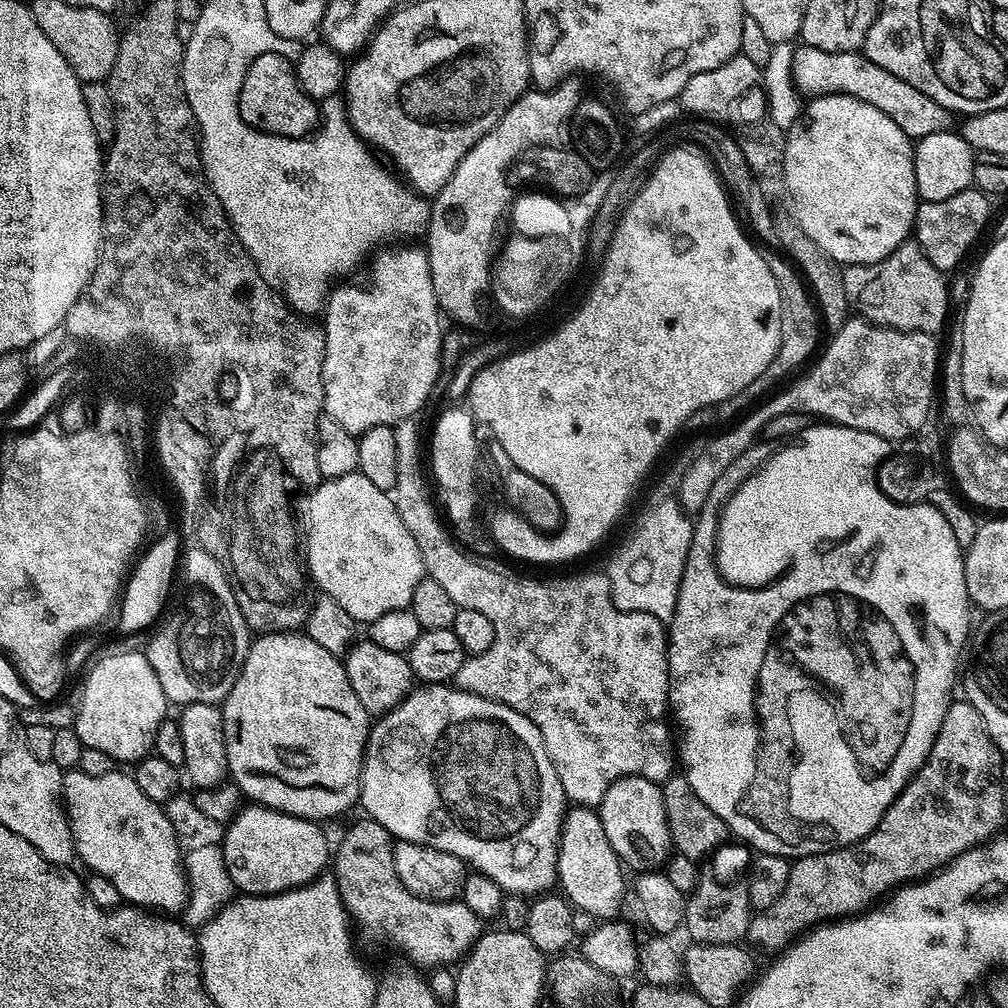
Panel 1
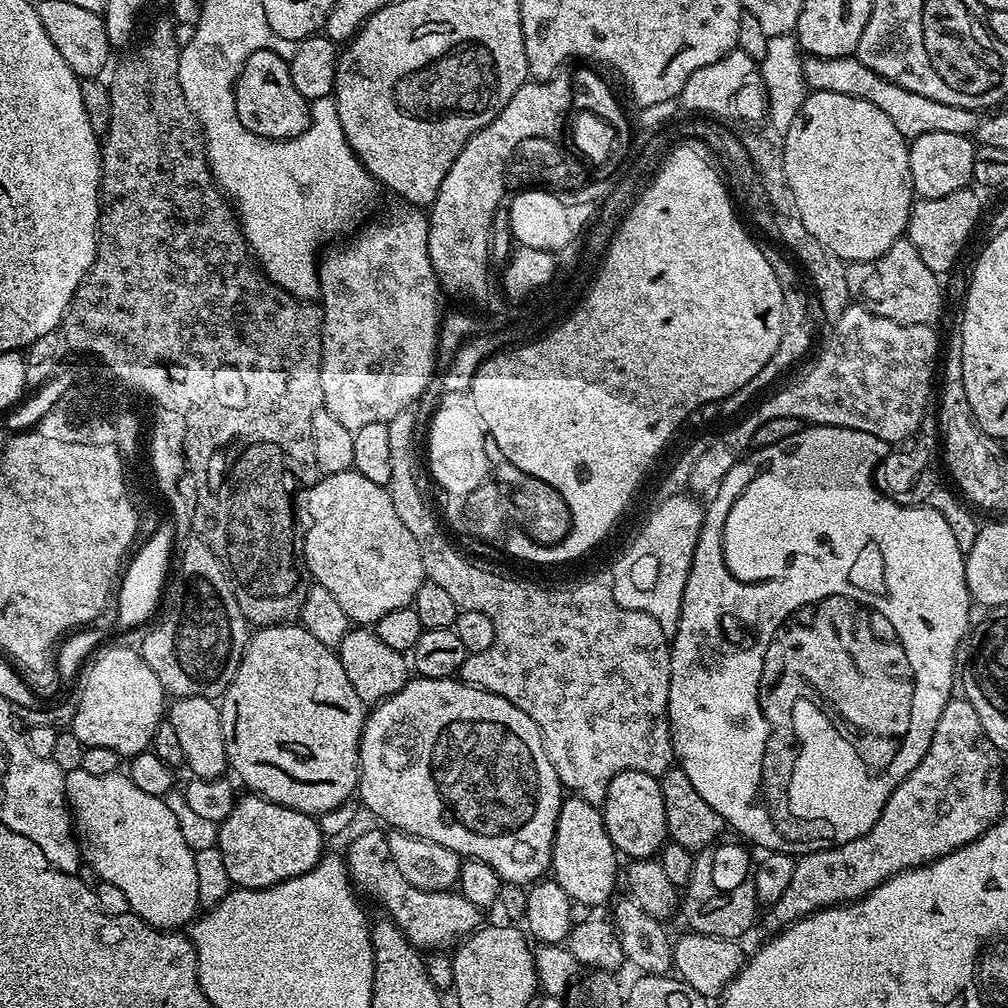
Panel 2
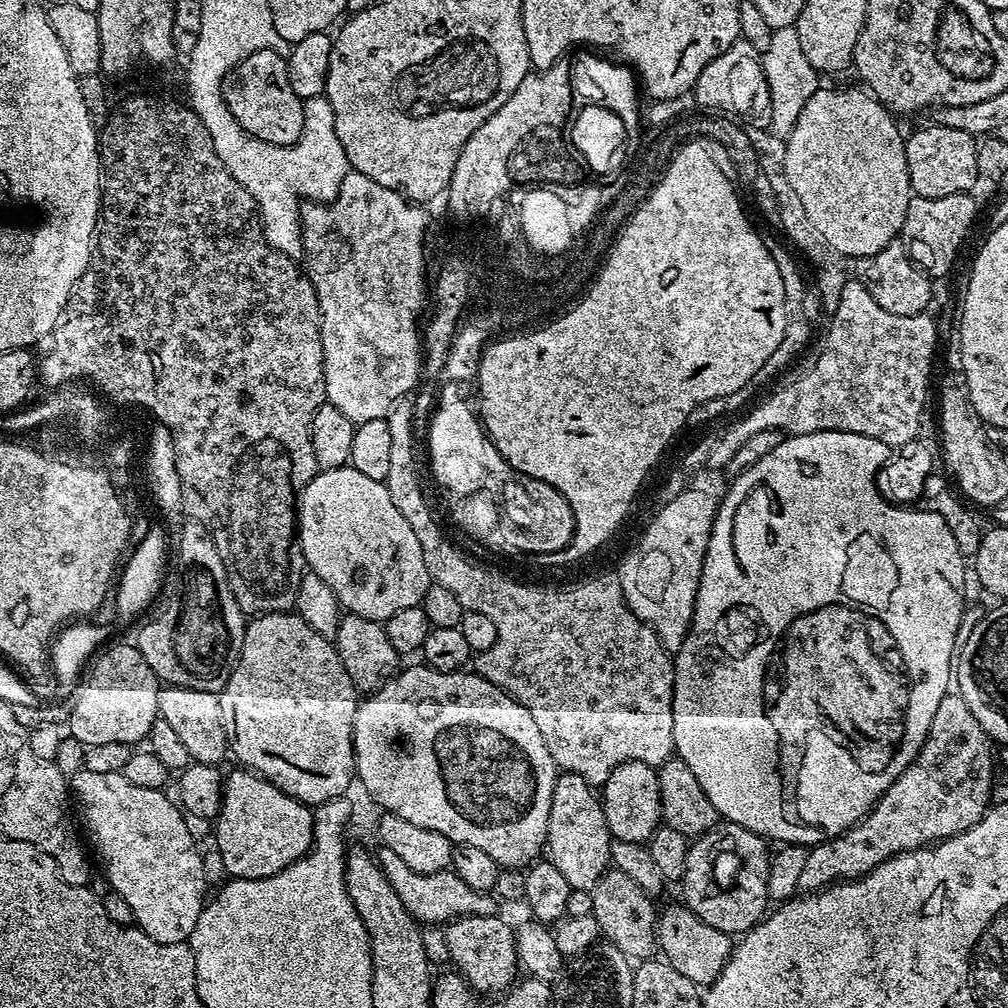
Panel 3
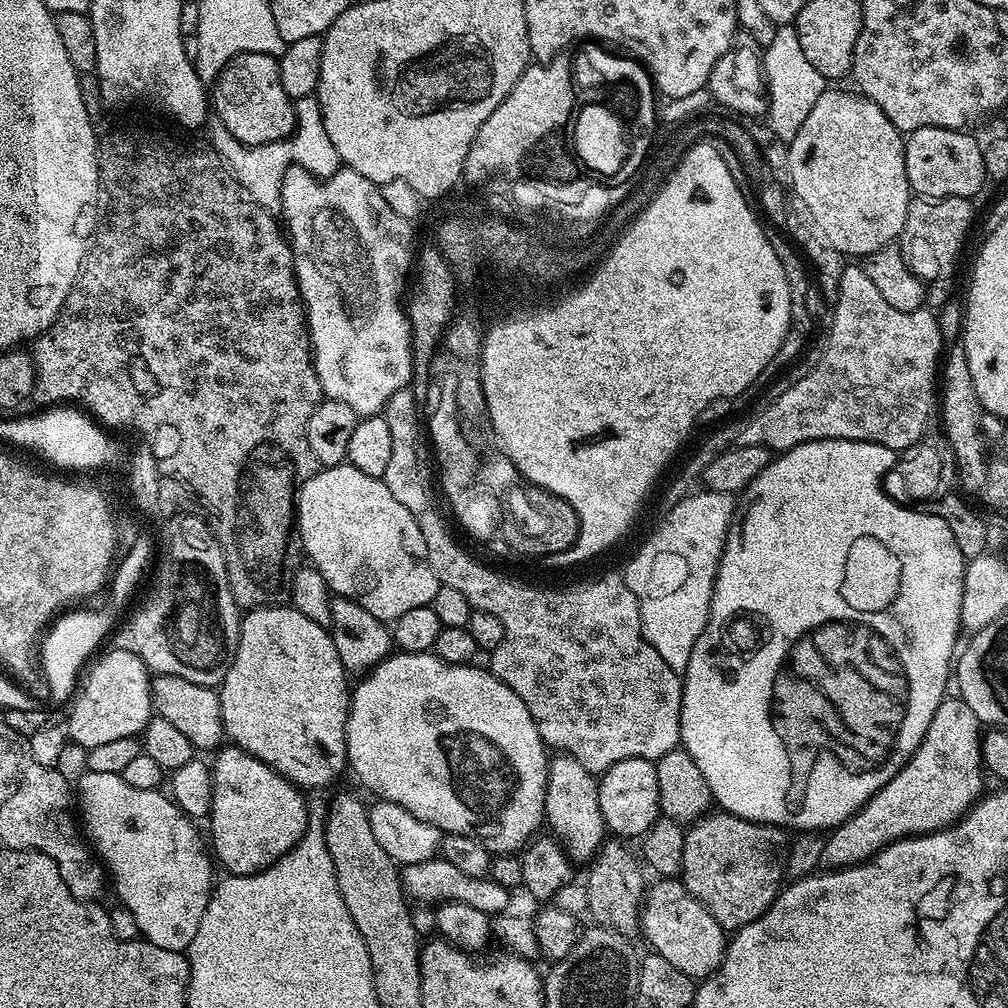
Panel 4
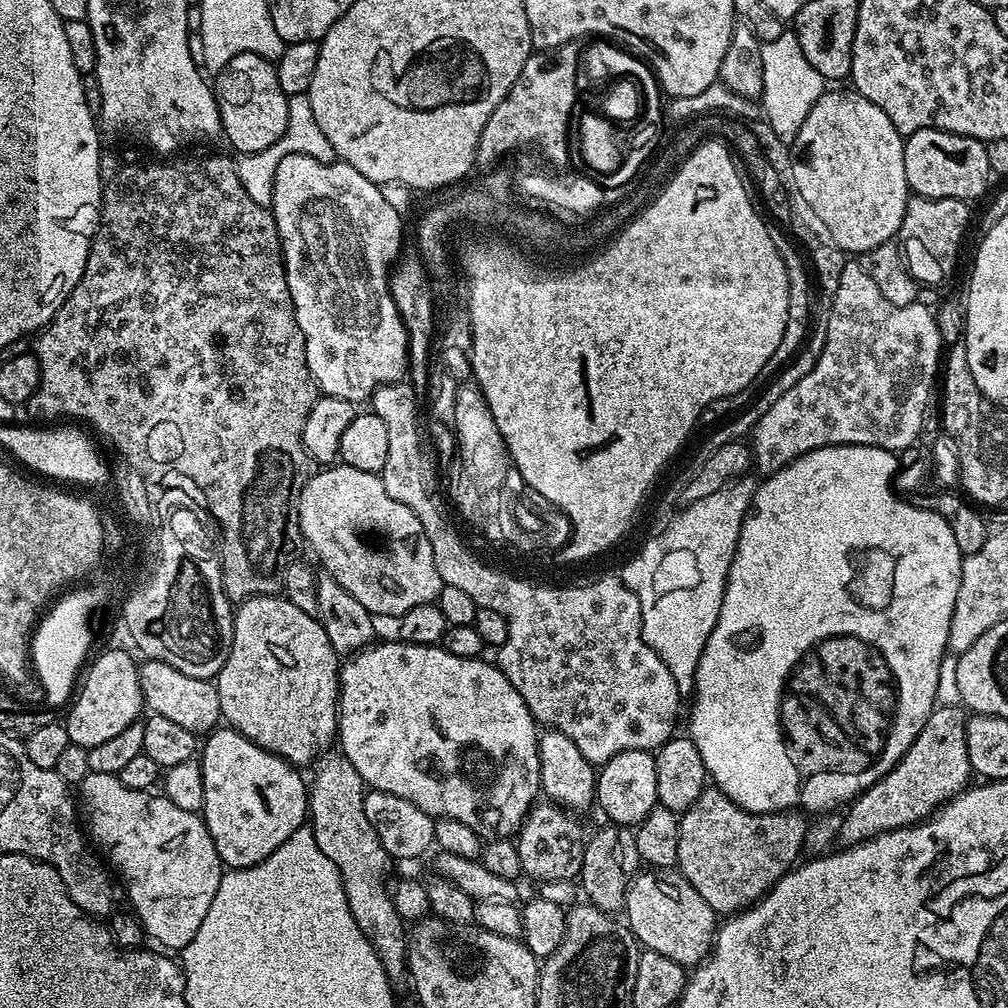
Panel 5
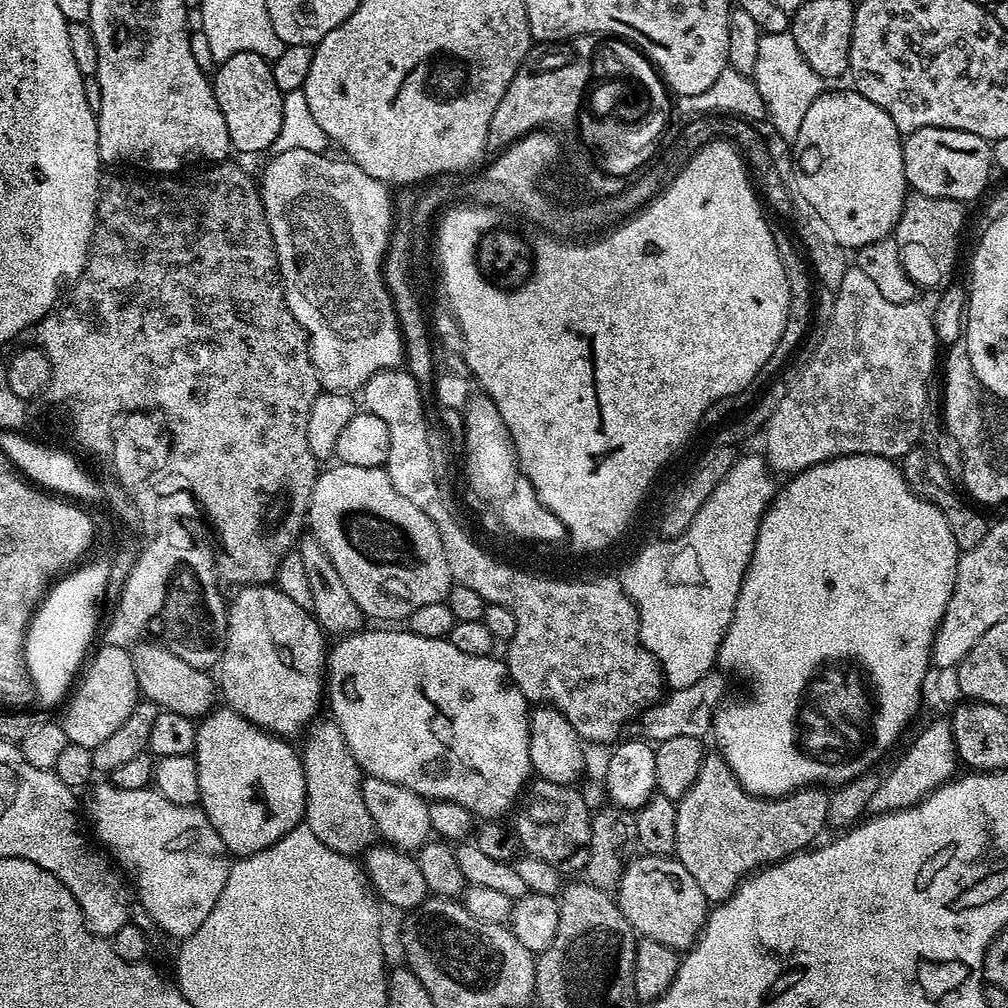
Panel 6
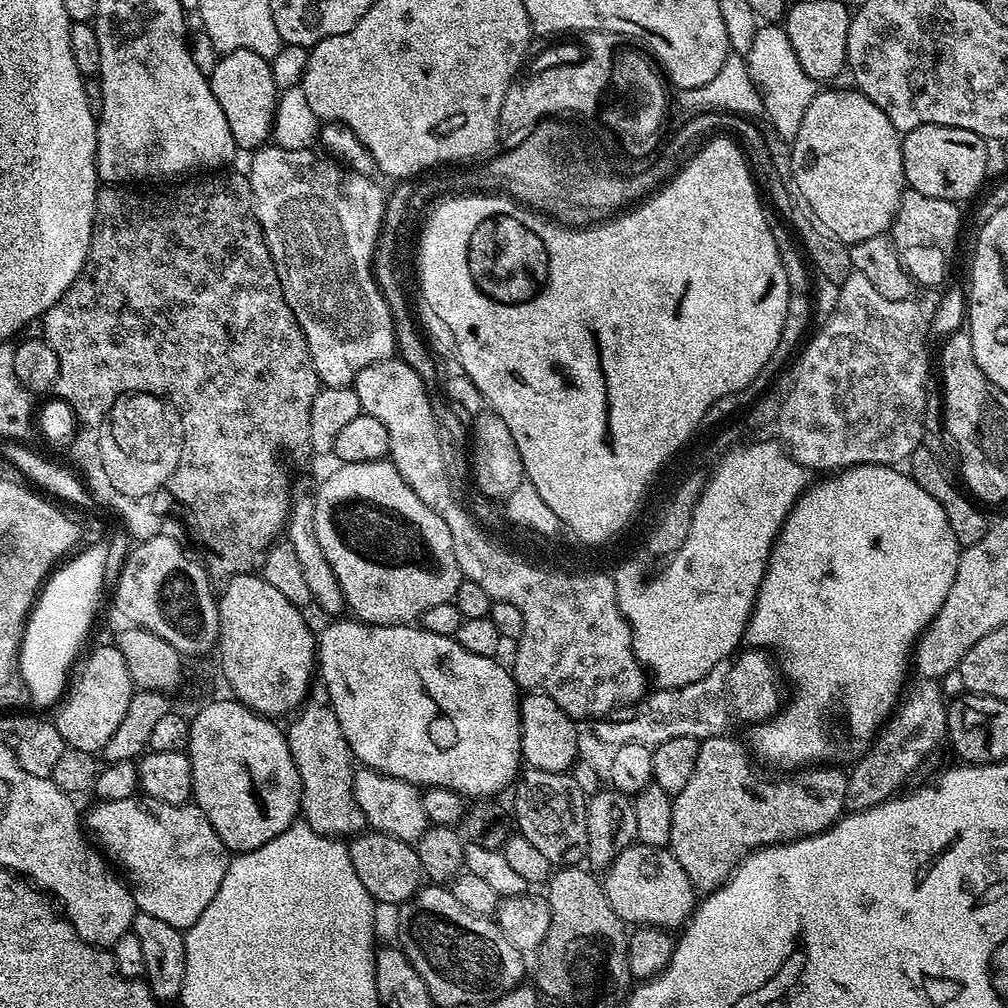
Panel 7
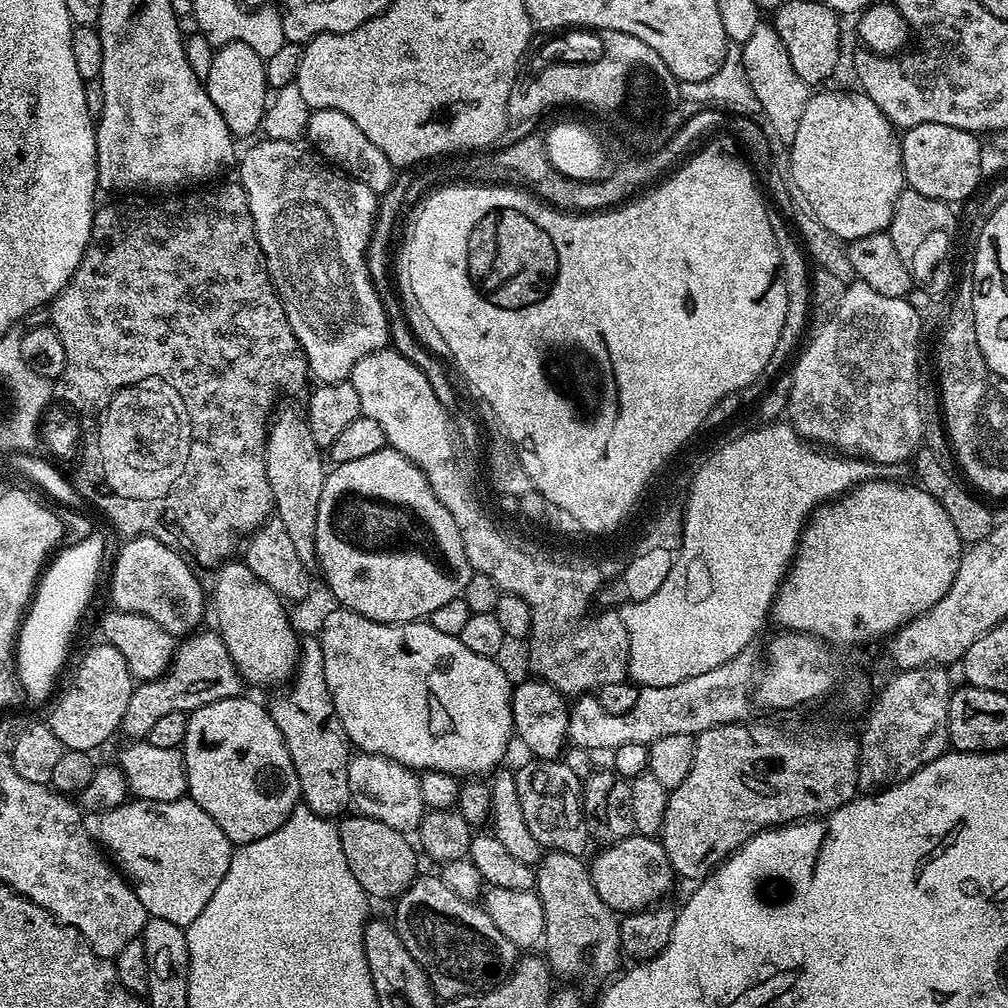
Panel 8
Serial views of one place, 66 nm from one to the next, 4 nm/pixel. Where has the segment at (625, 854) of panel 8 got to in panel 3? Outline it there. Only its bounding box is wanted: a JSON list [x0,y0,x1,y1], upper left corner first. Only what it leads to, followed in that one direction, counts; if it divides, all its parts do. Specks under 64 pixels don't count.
[658,902,734,986]

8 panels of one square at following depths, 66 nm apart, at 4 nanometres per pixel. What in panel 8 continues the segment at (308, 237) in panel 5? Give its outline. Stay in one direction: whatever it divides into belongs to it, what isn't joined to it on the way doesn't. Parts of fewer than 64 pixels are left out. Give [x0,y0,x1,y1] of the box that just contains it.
[238,138,389,384]

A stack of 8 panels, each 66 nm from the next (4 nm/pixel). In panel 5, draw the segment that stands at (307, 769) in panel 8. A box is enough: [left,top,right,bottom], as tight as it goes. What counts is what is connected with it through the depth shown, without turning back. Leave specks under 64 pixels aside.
[310,754,408,982]

